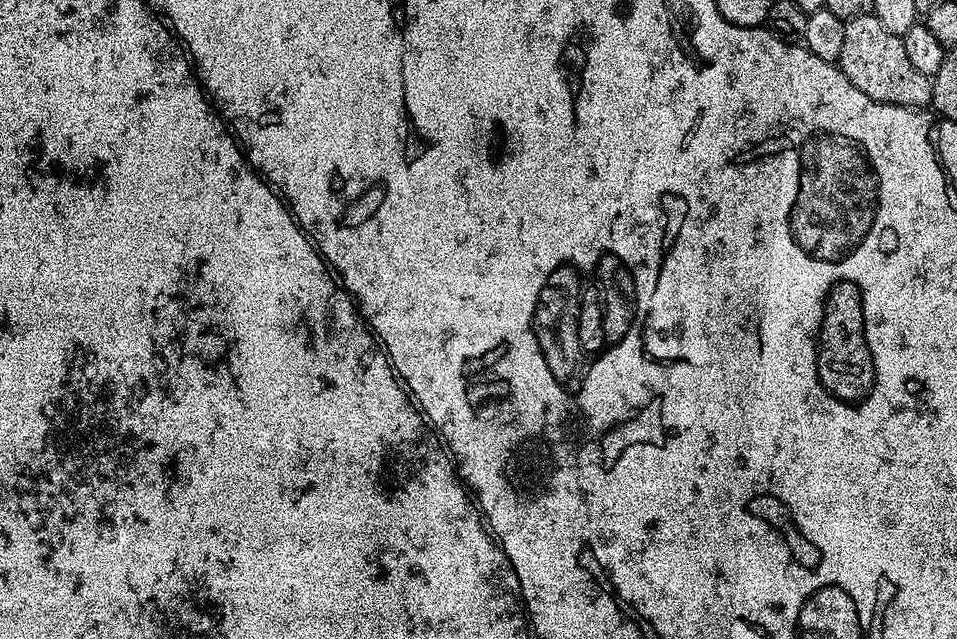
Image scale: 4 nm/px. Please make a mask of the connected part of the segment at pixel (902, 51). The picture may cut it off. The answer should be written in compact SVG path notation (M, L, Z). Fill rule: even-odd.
M875 14L856 16L852 20L844 21L844 26L845 34L838 67L846 74L846 78L850 82L854 82L854 86L858 86L858 90L862 90L862 94L866 94L872 100L877 100L879 104L897 104L903 108L924 110L931 105L932 81L930 77L921 74L910 63L910 58L906 55L906 46L901 37L890 34L890 30L886 30L886 26L882 26L882 22L878 22Z

